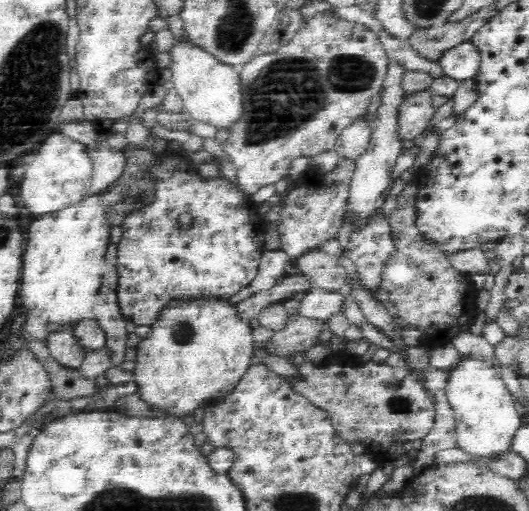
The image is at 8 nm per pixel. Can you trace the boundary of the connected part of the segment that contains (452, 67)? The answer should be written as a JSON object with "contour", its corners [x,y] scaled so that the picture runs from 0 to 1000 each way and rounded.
{"contour":[[[892,78],[851,94],[828,114],[836,139],[862,159],[873,160],[896,155],[907,137],[907,100]]]}

